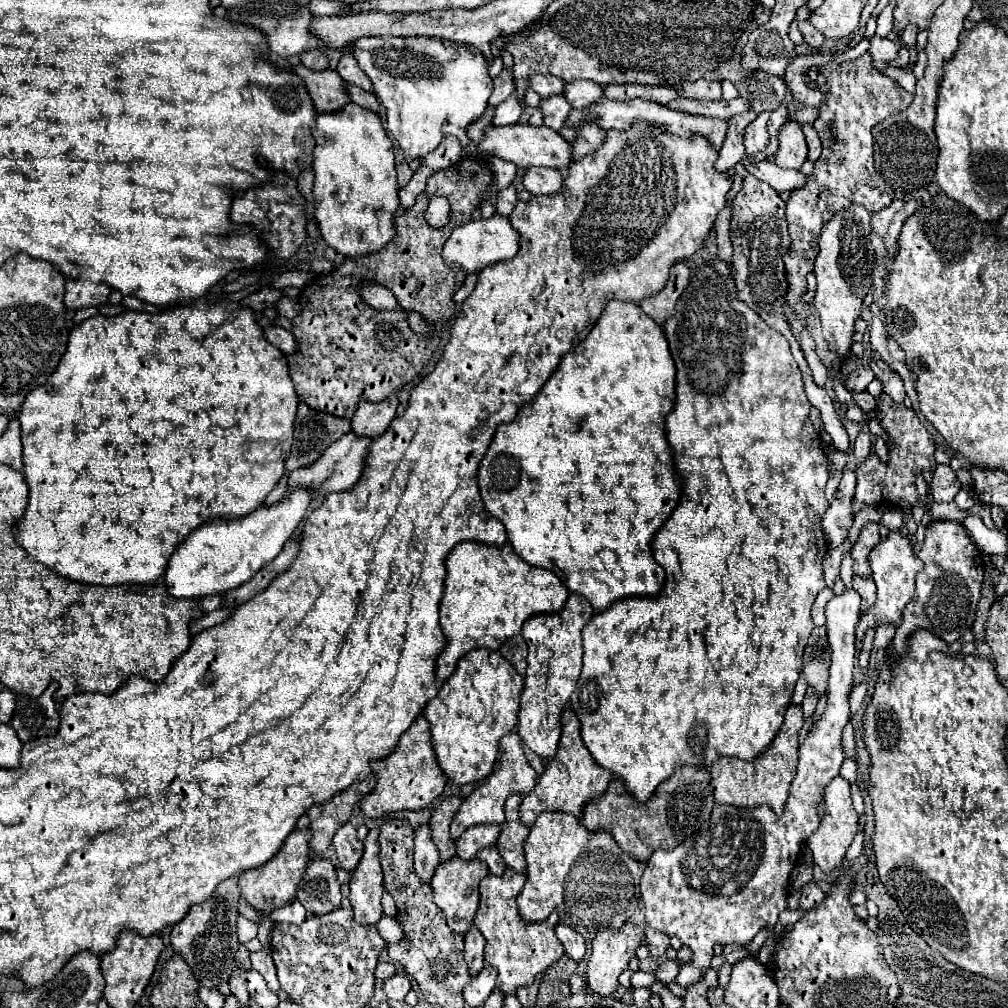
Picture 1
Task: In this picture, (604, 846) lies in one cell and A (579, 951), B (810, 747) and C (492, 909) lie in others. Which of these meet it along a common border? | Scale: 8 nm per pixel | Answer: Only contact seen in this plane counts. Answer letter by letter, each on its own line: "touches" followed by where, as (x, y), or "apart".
A: touches (573, 929)
B: touches (640, 879)
C: touches (519, 911)

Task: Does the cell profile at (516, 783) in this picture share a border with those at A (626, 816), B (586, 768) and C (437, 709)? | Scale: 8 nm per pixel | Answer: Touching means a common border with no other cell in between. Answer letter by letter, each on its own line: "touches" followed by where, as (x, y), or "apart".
A: apart
B: touches (533, 787)
C: touches (496, 756)

